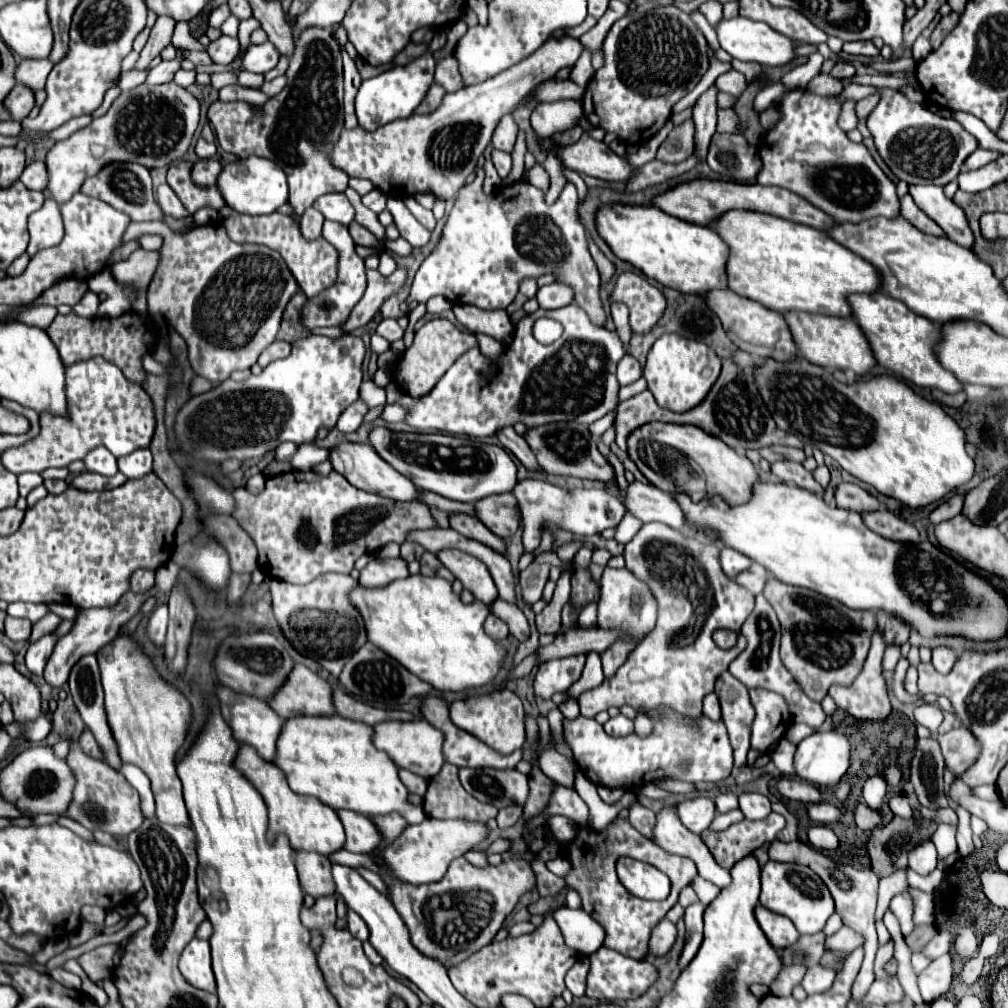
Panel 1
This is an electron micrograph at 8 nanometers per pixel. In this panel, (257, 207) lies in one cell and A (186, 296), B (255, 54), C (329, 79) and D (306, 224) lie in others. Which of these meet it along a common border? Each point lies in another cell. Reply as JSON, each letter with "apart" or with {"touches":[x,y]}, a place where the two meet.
{"A":"apart","B":"apart","C":{"touches":[277,165]},"D":"apart"}

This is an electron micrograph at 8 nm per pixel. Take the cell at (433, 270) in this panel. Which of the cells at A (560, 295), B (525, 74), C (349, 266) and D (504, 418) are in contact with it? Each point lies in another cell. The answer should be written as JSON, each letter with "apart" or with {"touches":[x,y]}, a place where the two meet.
{"A":{"touches":[571,287]},"B":{"touches":[458,193]},"C":"apart","D":{"touches":[588,315]}}

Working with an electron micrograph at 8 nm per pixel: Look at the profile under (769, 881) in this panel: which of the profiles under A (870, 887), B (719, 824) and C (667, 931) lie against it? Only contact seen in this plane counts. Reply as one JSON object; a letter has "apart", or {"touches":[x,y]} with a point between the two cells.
{"A":{"touches":[815,873]},"B":"apart","C":"apart"}

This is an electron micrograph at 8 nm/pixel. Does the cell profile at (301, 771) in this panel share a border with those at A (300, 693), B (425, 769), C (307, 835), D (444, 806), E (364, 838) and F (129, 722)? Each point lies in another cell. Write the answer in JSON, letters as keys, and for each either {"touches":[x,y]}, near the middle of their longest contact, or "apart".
{"A":{"touches":[311,716]},"B":{"touches":[383,750]},"C":{"touches":[300,793]},"D":{"touches":[423,811]},"E":{"touches":[354,811]},"F":"apart"}

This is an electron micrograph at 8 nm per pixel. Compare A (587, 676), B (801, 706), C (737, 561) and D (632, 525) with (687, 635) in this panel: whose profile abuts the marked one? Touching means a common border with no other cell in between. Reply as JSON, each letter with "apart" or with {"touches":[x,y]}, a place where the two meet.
{"A":{"touches":[591,688]},"B":{"touches":[742,634]},"C":{"touches":[720,565]},"D":{"touches":[635,534]}}

